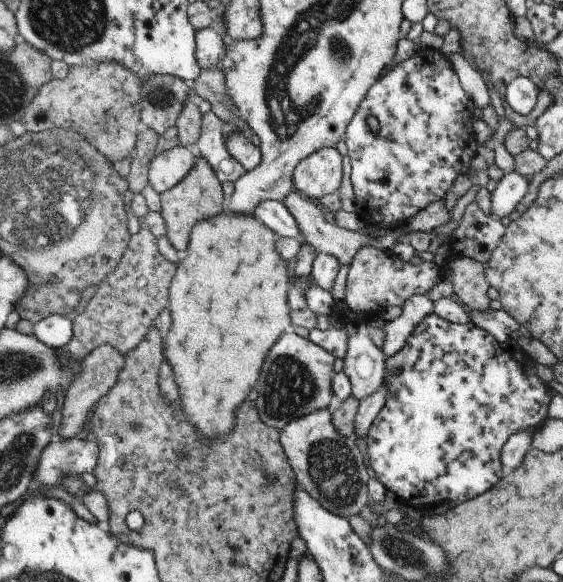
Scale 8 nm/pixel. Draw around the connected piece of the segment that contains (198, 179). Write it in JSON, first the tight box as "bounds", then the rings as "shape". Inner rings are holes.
{"bounds":[161,155,224,250],"shape":[[[198,155],[196,166],[173,189],[161,194],[161,210],[167,224],[167,238],[176,250],[188,250],[193,228],[202,219],[224,212],[224,186],[211,162]]]}

